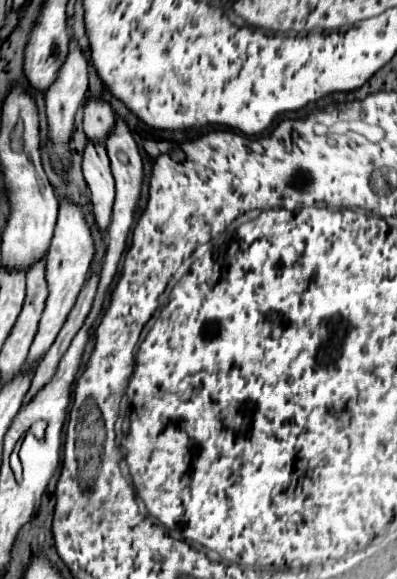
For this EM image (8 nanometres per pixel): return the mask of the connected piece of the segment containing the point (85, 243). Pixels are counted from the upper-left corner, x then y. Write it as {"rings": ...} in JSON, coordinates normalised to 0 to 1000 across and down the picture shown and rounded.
{"rings":[[[171,344],[151,347],[141,402],[136,402],[136,413],[131,413],[131,423],[126,423],[126,434],[121,434],[121,444],[116,444],[121,516],[116,516],[116,530],[111,530],[91,582],[81,589],[71,620],[65,620],[65,634],[86,634],[121,610],[121,603],[131,599],[131,592],[136,592],[141,579],[151,575],[171,541],[181,537],[181,530],[191,523],[191,513],[196,513],[202,499],[217,489],[217,475],[222,475],[232,444],[237,444],[237,416],[227,409],[227,392],[212,382],[207,361]]]}

